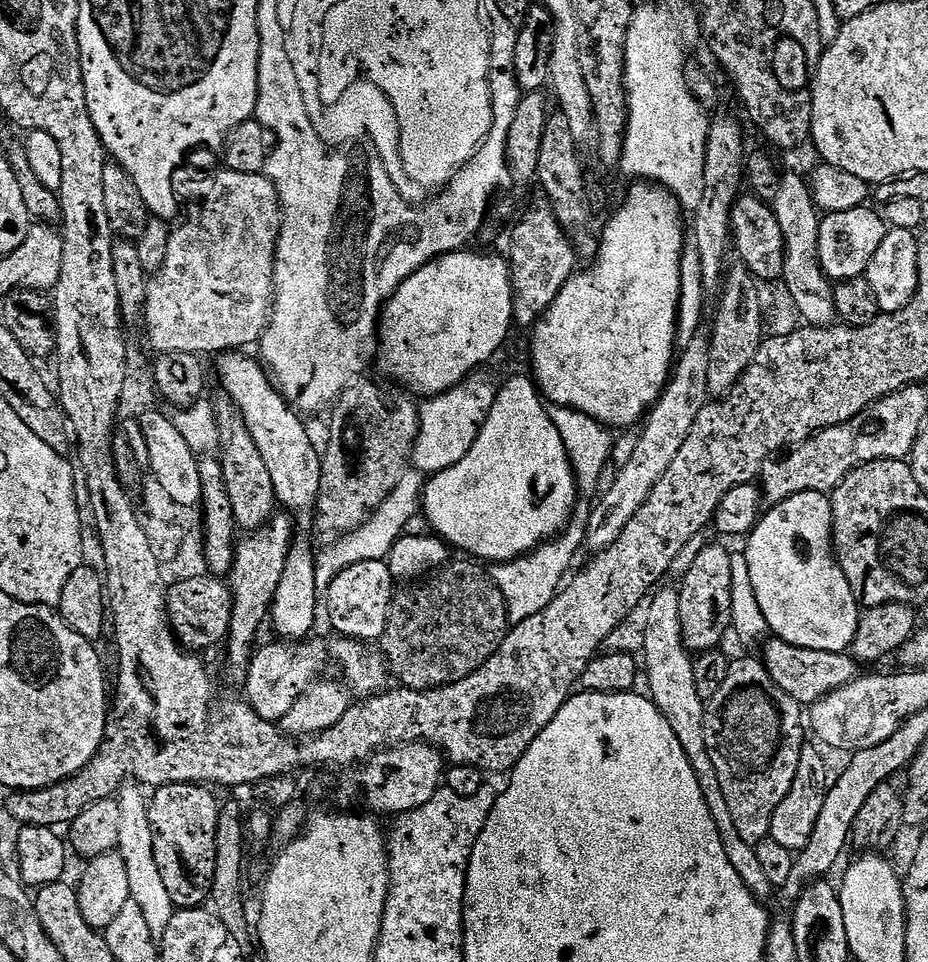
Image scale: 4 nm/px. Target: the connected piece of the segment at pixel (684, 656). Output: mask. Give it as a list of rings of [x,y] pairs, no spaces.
[[[660,586],[651,593],[644,612],[644,660],[642,656],[642,668],[648,671],[648,688],[650,699],[656,709],[670,722],[670,730],[678,734],[678,742],[682,742],[682,750],[686,750],[686,758],[690,766],[694,766],[694,774],[698,778],[698,786],[702,786],[702,794],[706,798],[706,806],[710,806],[710,814],[720,831],[720,841],[726,850],[726,858],[730,858],[730,866],[741,874],[759,874],[762,870],[758,862],[758,854],[753,845],[742,842],[738,834],[738,826],[734,826],[734,818],[730,818],[730,806],[726,806],[726,798],[722,794],[722,786],[718,786],[718,774],[714,770],[714,762],[710,762],[710,754],[704,737],[704,713],[706,711],[706,700],[698,694],[698,686],[694,682],[694,670],[692,669],[693,657],[684,646],[684,635],[682,634],[682,622],[680,613],[677,611],[680,606],[680,593],[675,587],[664,588]]]

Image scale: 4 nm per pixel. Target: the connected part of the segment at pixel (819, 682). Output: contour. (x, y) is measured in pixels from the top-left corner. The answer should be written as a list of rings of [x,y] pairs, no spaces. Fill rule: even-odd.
[[[775,638],[768,641],[770,642],[764,648],[764,656],[762,655],[764,667],[767,668],[770,678],[774,678],[776,685],[801,706],[815,704],[817,700],[855,680],[858,675],[857,661],[848,652],[810,650]]]

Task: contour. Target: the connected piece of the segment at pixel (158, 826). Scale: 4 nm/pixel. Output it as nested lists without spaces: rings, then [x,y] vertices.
[[[167,784],[149,799],[148,817],[154,837],[154,858],[173,898],[196,896],[200,884],[211,886],[216,864],[216,832],[220,802],[199,784]]]

